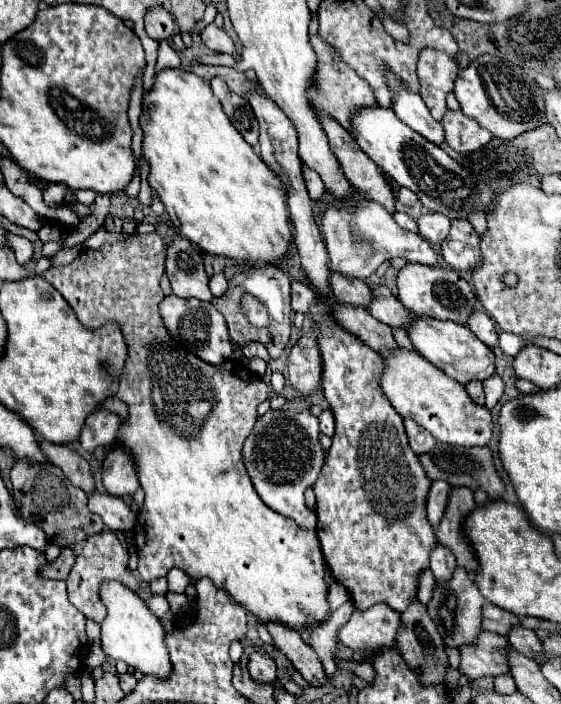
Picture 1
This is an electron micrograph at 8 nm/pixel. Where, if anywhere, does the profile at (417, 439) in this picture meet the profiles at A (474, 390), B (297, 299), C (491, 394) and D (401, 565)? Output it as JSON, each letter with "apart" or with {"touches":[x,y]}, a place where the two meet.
{"A":"apart","B":"apart","C":"apart","D":{"touches":[407,439]}}

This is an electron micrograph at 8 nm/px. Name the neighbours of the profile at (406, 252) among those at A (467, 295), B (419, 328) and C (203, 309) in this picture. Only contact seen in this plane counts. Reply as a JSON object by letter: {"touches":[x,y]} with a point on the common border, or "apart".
{"A":{"touches":[424,264]},"B":"apart","C":"apart"}

